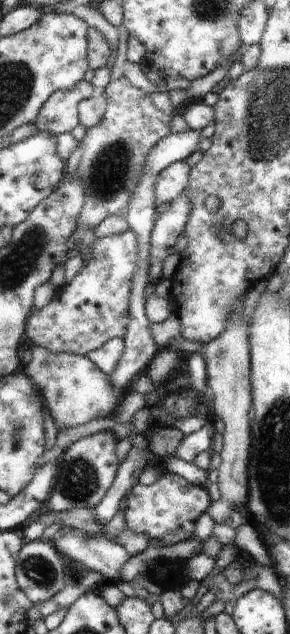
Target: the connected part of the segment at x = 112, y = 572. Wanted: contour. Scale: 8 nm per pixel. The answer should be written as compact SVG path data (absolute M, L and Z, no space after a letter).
M73 528L72 530L72 533L66 533L61 537L54 536L49 542L52 542L54 548L56 548L60 554L64 554L72 560L80 562L80 564L84 564L84 566L91 571L94 570L103 574L104 579L109 581L110 584L122 581L120 579L120 570L122 570L124 564L130 560L132 557L131 554L122 545L108 540L103 532L96 536L86 536L82 534L80 530L74 530Z

